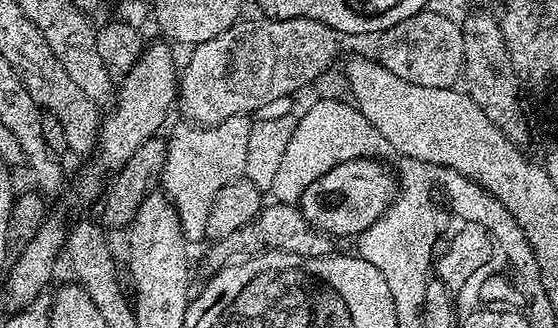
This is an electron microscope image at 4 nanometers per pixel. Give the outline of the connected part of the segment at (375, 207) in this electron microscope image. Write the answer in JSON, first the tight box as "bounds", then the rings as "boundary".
{"bounds":[298,159,397,237],"boundary":[[[350,159],[317,177],[311,183],[303,188],[303,196],[298,201],[298,208],[302,211],[305,221],[314,227],[316,231],[324,231],[325,234],[332,237],[339,235],[352,235],[358,237],[362,235],[369,225],[376,223],[384,213],[391,208],[392,201],[397,194],[397,175],[394,170],[391,171],[379,159]]]}

